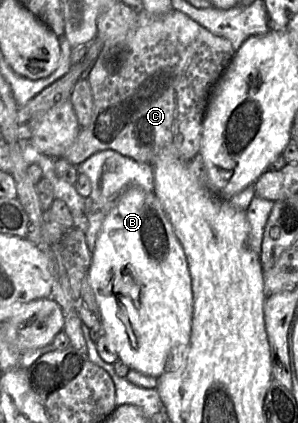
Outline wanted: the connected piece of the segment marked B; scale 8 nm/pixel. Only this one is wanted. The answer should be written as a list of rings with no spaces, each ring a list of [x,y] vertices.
[[[138,186],[126,188],[116,200],[115,205],[110,209],[102,223],[95,248],[91,255],[91,263],[88,271],[89,282],[94,292],[96,302],[100,309],[103,334],[106,336],[110,346],[112,346],[118,358],[130,369],[137,370],[143,374],[159,378],[167,371],[176,371],[184,365],[190,347],[192,316],[193,316],[193,292],[192,281],[188,268],[186,255],[175,235],[172,224],[162,208],[159,200],[153,192],[144,191]]]

